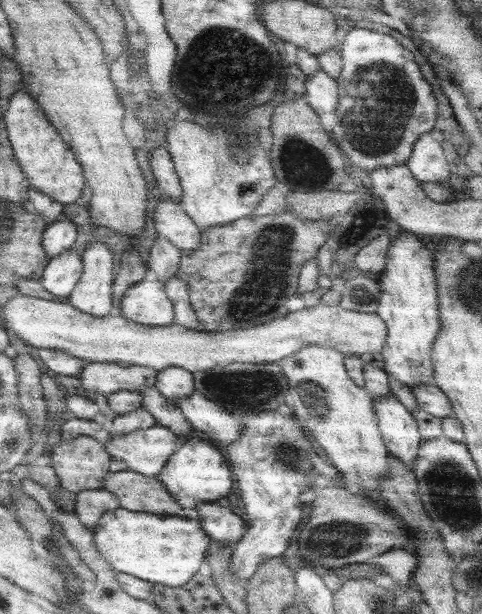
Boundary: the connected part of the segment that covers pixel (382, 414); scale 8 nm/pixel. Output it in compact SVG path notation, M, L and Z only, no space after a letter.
M395 396L381 398L373 404L377 428L385 448L389 450L389 456L397 458L403 466L407 466L413 472L417 450L423 442L419 436L417 420L403 408L403 404L399 404Z

